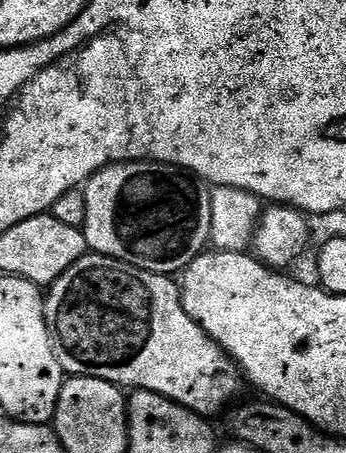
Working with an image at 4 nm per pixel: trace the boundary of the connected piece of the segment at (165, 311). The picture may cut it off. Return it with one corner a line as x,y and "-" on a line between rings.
97,254
81,256
55,284
49,285
48,295
45,297
46,323
50,326
51,336
54,337
54,353
58,356
60,366
67,377
91,376
92,378
107,380
126,390
155,392
164,398
183,404
191,412
210,418
213,412
220,411
225,404
230,404
237,398
238,391
241,390
242,384
244,385
244,377
238,365
231,360
227,352
199,324
192,322
192,318
188,318
188,314
182,305
182,289
175,281
173,284
170,280
173,279
169,275
161,272
146,272
142,268
134,268
131,264
126,264
123,260
117,260
111,256
99,256

